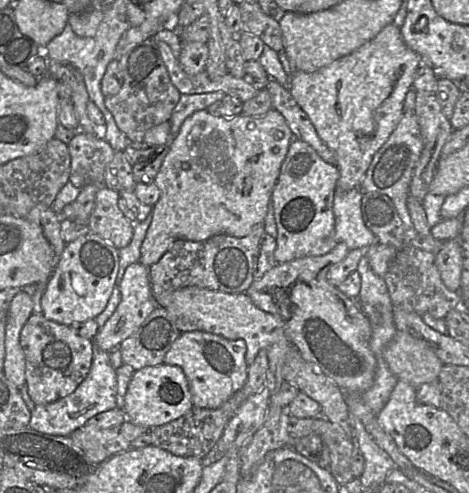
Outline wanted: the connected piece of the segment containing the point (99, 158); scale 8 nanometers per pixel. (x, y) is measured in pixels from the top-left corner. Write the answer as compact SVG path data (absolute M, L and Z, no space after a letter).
M77 132L68 143L68 149L71 157L69 183L78 188L102 186L106 166L115 155L111 145L95 133Z

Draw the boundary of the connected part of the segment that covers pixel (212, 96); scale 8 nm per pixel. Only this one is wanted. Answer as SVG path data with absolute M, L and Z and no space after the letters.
M214 91L199 94L181 95L178 104L170 116L172 140L177 136L184 120L196 111L207 109L214 102L222 99L226 93Z

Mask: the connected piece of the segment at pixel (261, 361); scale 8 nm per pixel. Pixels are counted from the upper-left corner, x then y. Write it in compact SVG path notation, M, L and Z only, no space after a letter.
M260 350L254 361L248 366L247 378L238 391L216 409L192 407L186 414L160 427L151 428L152 445L181 457L204 458L213 450L223 435L226 425L241 405L252 395L259 393L266 385L268 354Z

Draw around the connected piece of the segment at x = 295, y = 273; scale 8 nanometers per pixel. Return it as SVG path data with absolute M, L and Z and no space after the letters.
M340 241L322 256L305 256L277 263L262 277L255 278L245 292L256 307L274 315L281 322L286 336L302 358L329 377L345 395L365 392L373 384L376 373L376 359L370 350L371 325L368 318L354 299L343 294L338 286L331 285L327 280L330 267L344 260L349 252L347 245Z

